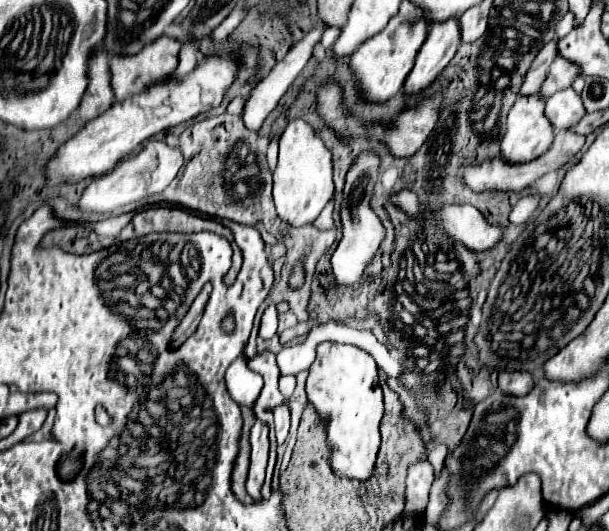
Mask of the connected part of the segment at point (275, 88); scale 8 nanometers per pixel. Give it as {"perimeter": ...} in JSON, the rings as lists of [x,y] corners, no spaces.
{"perimeter":[[[316,22],[314,30],[308,32],[294,48],[290,48],[288,54],[284,56],[284,60],[280,60],[262,80],[258,80],[258,82],[252,86],[250,96],[248,96],[248,100],[246,100],[246,106],[244,106],[244,124],[246,124],[250,130],[258,130],[258,128],[262,126],[264,118],[276,108],[278,100],[286,94],[286,90],[288,90],[288,88],[292,86],[292,82],[298,78],[298,74],[302,72],[302,68],[304,68],[306,62],[310,60],[314,46],[320,42],[320,36],[322,36],[322,30],[324,30],[324,28],[326,28],[326,26],[324,26],[322,22]]]}

